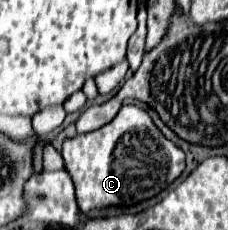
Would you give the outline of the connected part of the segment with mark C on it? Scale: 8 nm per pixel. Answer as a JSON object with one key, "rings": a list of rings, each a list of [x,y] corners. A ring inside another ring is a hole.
{"rings":[[[134,103],[122,105],[120,111],[116,113],[116,117],[110,123],[106,123],[104,127],[84,133],[84,135],[64,139],[62,157],[66,163],[66,171],[70,173],[74,185],[76,185],[76,201],[78,201],[82,213],[88,213],[90,209],[100,209],[106,205],[132,205],[132,203],[150,199],[150,197],[158,195],[162,189],[166,189],[174,179],[180,177],[180,173],[184,171],[184,161],[186,161],[184,151],[176,143],[168,141],[158,131],[152,117]]]}

